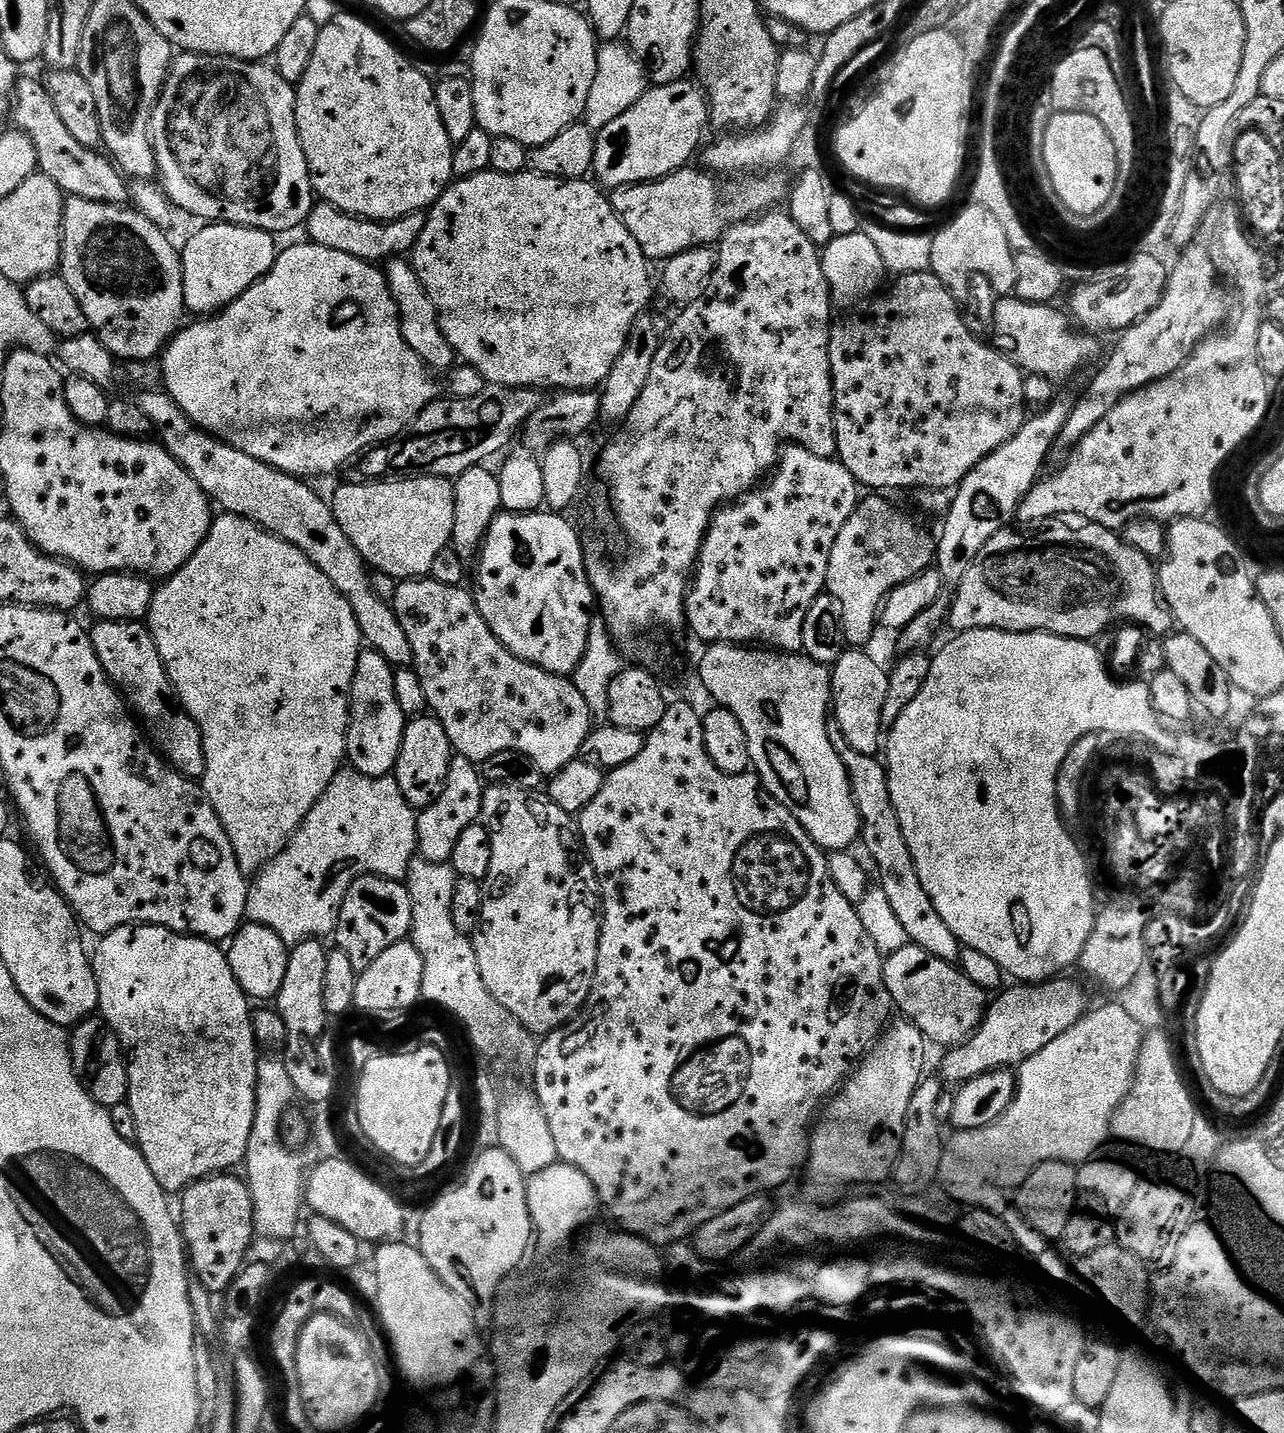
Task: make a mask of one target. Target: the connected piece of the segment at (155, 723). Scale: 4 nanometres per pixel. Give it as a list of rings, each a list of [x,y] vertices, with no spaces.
[[[100,620],[91,625],[90,635],[98,662],[102,662],[108,679],[116,685],[131,711],[142,721],[160,755],[183,776],[203,777],[202,734],[190,713],[185,712],[176,699],[176,689],[172,687],[166,666],[158,654],[158,646],[154,646],[154,638],[147,627],[134,620]]]

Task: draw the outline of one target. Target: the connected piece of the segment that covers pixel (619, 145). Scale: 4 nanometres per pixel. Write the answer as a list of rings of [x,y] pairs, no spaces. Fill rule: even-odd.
[[[685,78],[649,87],[626,114],[614,118],[610,126],[596,132],[592,163],[595,179],[605,189],[615,190],[647,184],[679,172],[693,163],[692,155],[696,147],[697,152],[701,147],[704,127],[708,128],[709,124],[708,98],[699,83]]]

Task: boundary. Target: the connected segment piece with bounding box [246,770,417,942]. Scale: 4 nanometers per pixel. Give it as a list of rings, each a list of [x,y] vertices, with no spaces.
[[[340,770],[335,773],[331,780],[323,787],[323,792],[314,800],[312,807],[305,813],[303,819],[300,820],[298,827],[288,836],[286,843],[255,873],[254,879],[251,881],[248,889],[248,911],[247,919],[253,920],[253,925],[263,926],[267,931],[278,934],[285,942],[299,942],[315,937],[316,932],[320,932],[324,928],[324,923],[329,923],[330,908],[328,912],[328,904],[324,901],[324,887],[328,884],[328,879],[332,876],[335,868],[340,868],[343,864],[361,864],[361,869],[367,870],[373,876],[384,876],[388,880],[403,881],[405,879],[408,866],[414,858],[416,847],[416,812],[413,805],[406,802],[406,798],[402,794],[402,790],[398,790],[398,782],[395,775],[386,776],[364,776],[361,772],[355,770]]]

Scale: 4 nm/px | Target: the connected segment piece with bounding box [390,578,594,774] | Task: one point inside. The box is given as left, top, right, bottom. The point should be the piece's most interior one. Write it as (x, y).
(487, 699)

